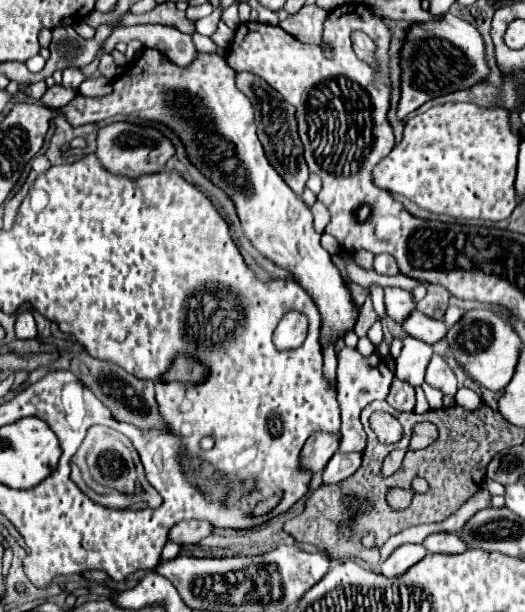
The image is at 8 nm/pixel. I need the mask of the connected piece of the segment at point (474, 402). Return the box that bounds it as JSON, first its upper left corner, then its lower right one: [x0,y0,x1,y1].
[455,388,481,411]

